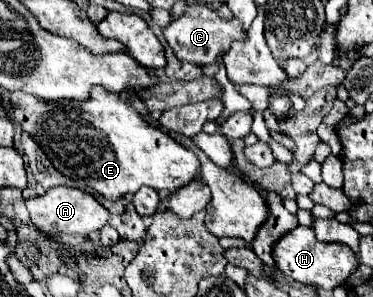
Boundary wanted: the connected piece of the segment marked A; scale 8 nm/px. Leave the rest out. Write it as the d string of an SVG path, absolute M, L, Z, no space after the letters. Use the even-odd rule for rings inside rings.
M66 186L50 188L44 196L28 198L26 206L34 228L40 230L50 240L54 240L60 234L80 234L88 238L92 232L98 232L104 224L108 224L110 218L108 210L102 204L98 204L98 200L92 194L86 194L78 188L66 188Z

